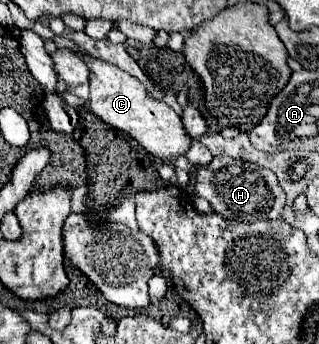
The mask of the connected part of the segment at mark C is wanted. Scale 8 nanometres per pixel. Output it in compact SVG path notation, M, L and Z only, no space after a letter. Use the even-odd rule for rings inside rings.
M78 52L78 56L90 70L90 110L104 124L110 124L114 130L126 132L156 158L178 158L188 150L190 138L186 138L188 134L184 132L180 116L168 104L150 98L142 84L118 66L90 54Z

